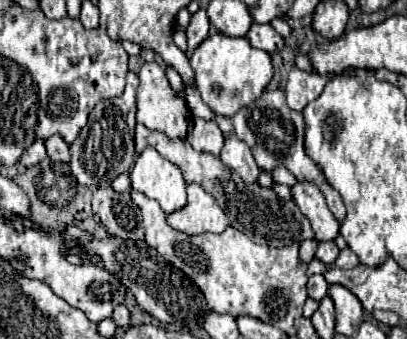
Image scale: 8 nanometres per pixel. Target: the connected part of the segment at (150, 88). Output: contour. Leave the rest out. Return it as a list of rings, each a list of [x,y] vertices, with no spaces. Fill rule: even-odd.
[[[146,62],[140,72],[140,84],[138,84],[138,94],[136,94],[136,102],[138,102],[138,122],[142,122],[146,128],[150,130],[158,130],[158,132],[166,132],[168,136],[174,138],[186,138],[188,134],[188,124],[190,124],[190,112],[188,106],[182,98],[176,96],[176,92],[170,88],[168,78],[164,74],[164,68],[158,66],[156,62]]]

